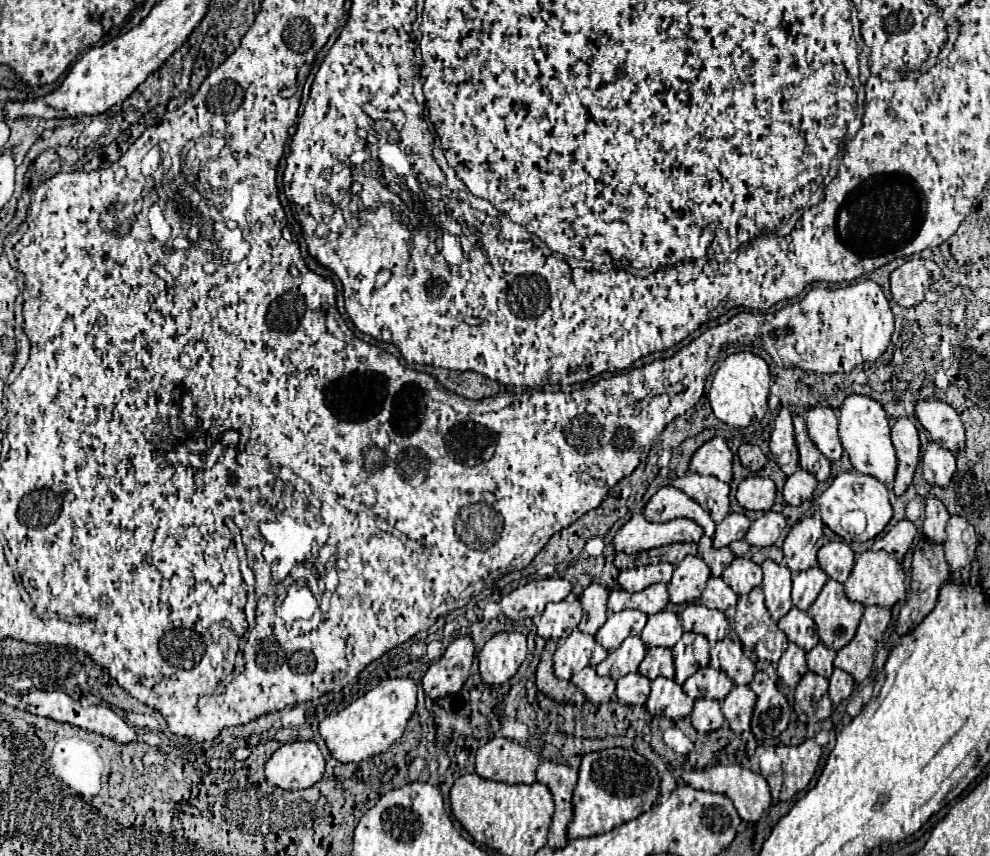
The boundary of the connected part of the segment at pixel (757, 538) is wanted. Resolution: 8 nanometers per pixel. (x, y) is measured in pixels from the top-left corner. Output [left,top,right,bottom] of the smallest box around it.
[745,512,785,546]

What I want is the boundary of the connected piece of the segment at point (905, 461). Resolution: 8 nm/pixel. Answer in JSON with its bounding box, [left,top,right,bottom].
[891,418,919,496]

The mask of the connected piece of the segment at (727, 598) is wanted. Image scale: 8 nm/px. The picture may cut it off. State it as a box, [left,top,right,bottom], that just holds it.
[701,578,737,612]

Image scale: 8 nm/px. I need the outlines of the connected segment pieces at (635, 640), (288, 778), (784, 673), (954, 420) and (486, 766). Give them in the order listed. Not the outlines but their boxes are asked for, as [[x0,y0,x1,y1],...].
[[595,636,647,680],[265,742,325,790],[779,644,807,688],[917,400,965,452],[475,736,539,784]]

